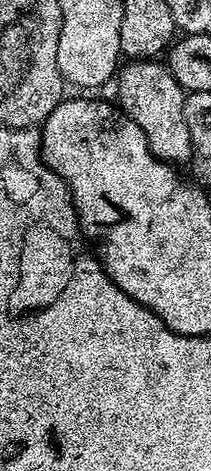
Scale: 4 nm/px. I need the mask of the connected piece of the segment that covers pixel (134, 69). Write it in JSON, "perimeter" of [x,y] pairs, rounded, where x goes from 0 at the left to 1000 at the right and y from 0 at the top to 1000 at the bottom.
{"perimeter":[[[720,123],[692,127],[626,127],[621,132],[607,132],[607,138],[592,134],[583,142],[564,146],[559,172],[569,170],[569,180],[559,180],[550,187],[555,200],[569,202],[569,221],[559,219],[559,229],[583,244],[607,246],[654,265],[654,270],[673,276],[673,285],[692,285],[692,293],[701,295],[701,316],[711,316],[716,323],[754,335],[754,340],[777,340],[791,348],[810,348],[820,352],[858,352],[853,348],[882,346],[891,338],[915,338],[919,331],[910,321],[910,304],[900,301],[900,276],[882,276],[882,242],[872,240],[872,208],[882,193],[848,178],[848,174],[829,170],[825,157],[810,155],[810,149],[791,140],[782,140],[773,134],[739,134],[758,132],[744,132]]]}

